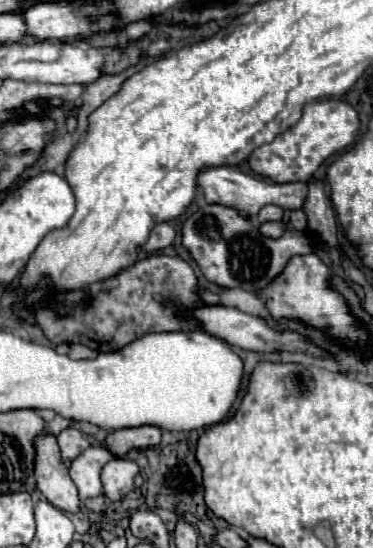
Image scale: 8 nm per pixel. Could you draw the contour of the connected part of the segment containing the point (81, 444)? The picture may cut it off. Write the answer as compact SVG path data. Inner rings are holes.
M68 427L68 429L64 429L58 435L58 445L60 445L60 451L62 451L62 459L64 461L76 459L82 451L86 451L90 447L88 439L78 429L74 429L74 427Z

